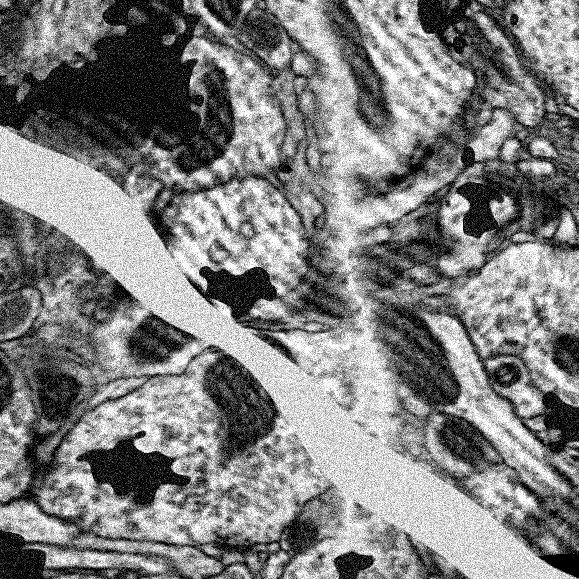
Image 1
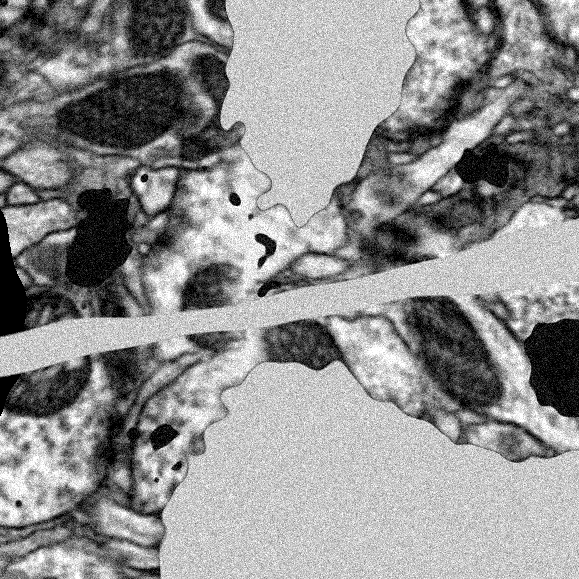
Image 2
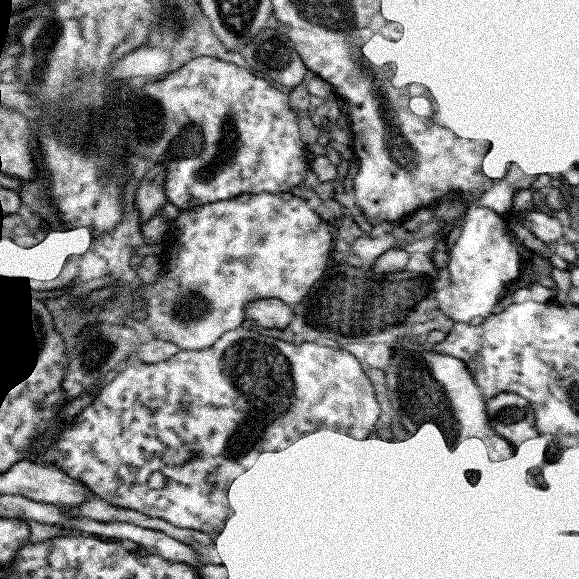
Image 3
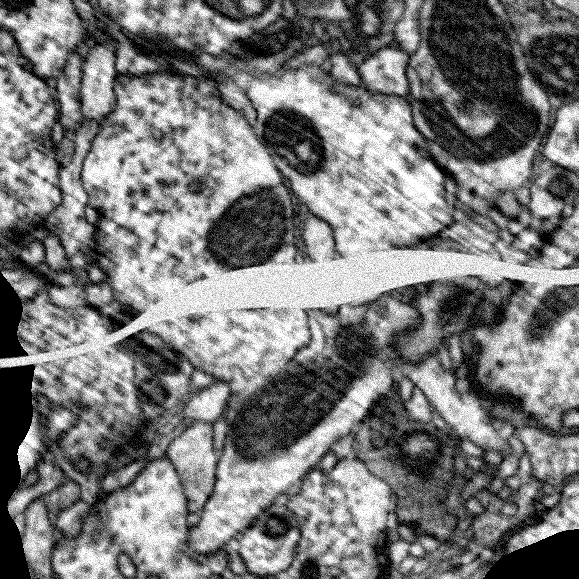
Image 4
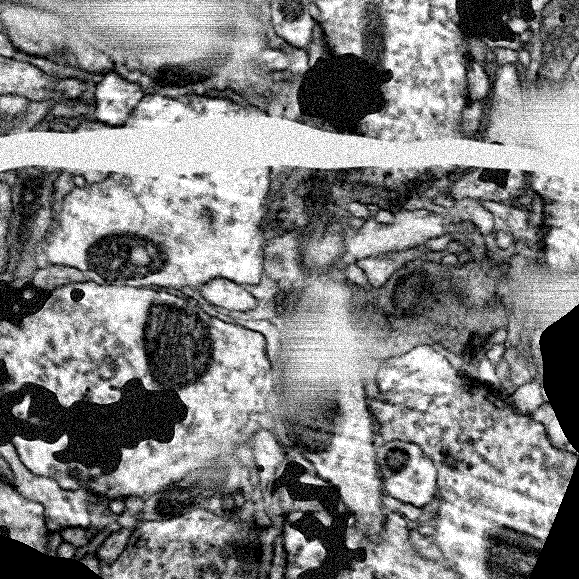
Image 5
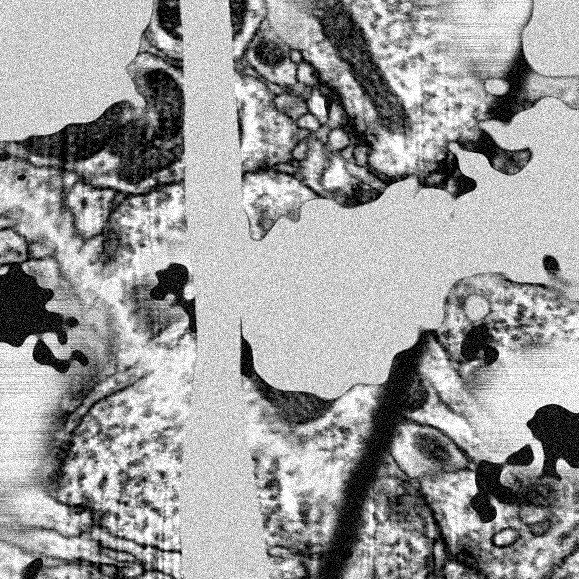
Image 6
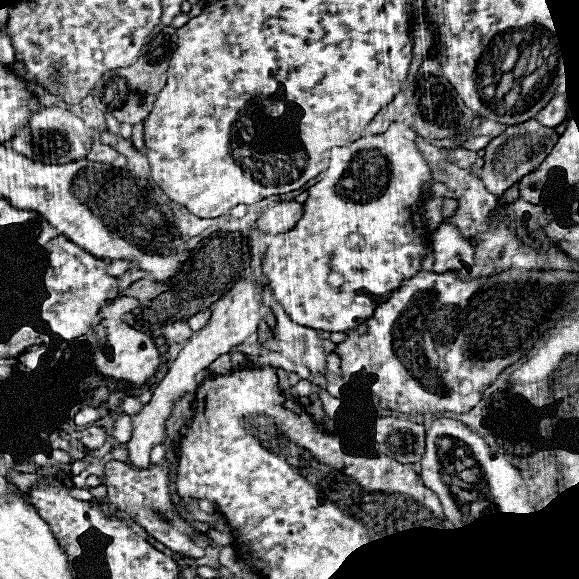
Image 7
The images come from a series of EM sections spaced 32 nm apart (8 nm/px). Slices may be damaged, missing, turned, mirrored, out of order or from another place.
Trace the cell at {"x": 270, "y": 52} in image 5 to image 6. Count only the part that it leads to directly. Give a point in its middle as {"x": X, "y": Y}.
{"x": 296, "y": 108}

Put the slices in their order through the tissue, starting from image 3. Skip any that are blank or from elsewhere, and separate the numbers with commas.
3, 1, 7, 6, 2, 4, 5

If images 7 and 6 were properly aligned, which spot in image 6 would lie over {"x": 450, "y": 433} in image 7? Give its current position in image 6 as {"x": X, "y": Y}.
{"x": 174, "y": 38}

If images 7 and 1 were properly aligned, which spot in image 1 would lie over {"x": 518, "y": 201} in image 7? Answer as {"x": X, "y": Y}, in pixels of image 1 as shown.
{"x": 17, "y": 271}

